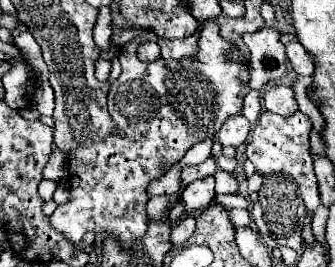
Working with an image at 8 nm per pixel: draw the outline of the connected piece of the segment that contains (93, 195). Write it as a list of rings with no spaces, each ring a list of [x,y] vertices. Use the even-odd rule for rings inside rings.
[[[213,19],[199,21],[197,25],[199,41],[197,41],[197,55],[193,59],[181,59],[181,61],[141,61],[137,57],[137,47],[145,41],[157,41],[157,35],[149,31],[141,37],[135,37],[131,43],[123,45],[119,51],[119,63],[121,63],[121,75],[111,83],[109,87],[109,115],[115,121],[113,135],[109,139],[103,139],[91,147],[77,147],[69,151],[69,185],[71,185],[71,201],[65,205],[59,205],[55,213],[49,217],[51,225],[65,233],[65,237],[71,243],[81,243],[81,237],[87,231],[101,233],[105,231],[109,237],[117,237],[125,249],[131,247],[135,239],[141,239],[147,233],[147,213],[145,205],[149,201],[147,197],[147,185],[151,179],[163,175],[163,167],[175,165],[187,149],[191,149],[195,143],[213,139],[215,131],[221,129],[221,123],[225,123],[225,117],[237,115],[243,109],[243,97],[249,93],[249,65],[247,61],[231,61],[231,47],[233,43],[227,43],[219,35],[219,27]]]

